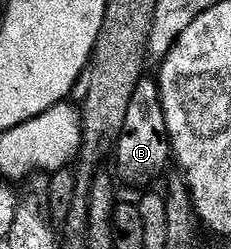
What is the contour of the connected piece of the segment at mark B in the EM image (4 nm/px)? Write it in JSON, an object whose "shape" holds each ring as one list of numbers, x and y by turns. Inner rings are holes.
{"shape":[[142,77,139,85,135,85,135,93,131,93,131,105,127,105,127,117,125,118,125,128,119,133,117,142,115,144,115,152,117,151,117,175,116,178,126,183,129,187,145,187,141,189,149,189,153,182,168,169,169,163,171,167,171,148,169,145,169,134,167,133,167,117,163,117,163,105,161,104,161,88,156,78,149,79,150,77]]}

